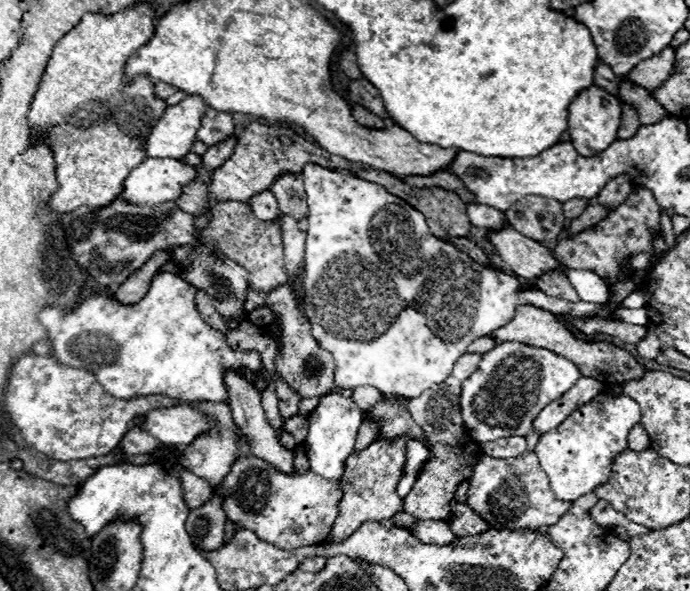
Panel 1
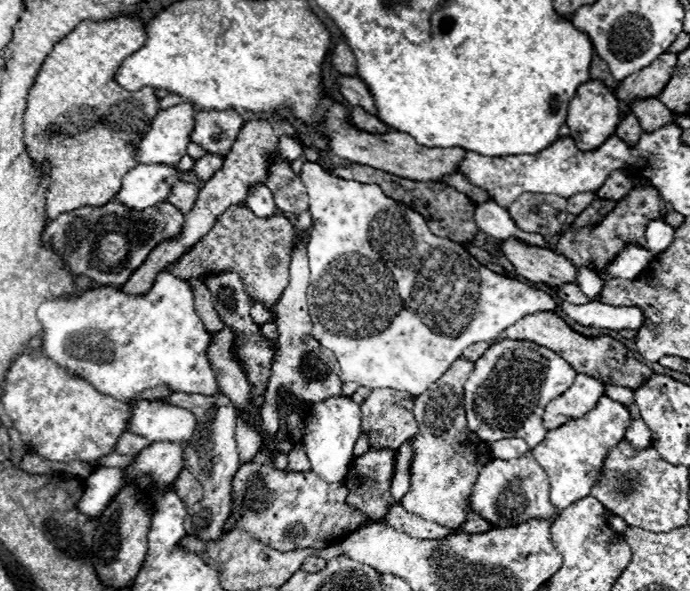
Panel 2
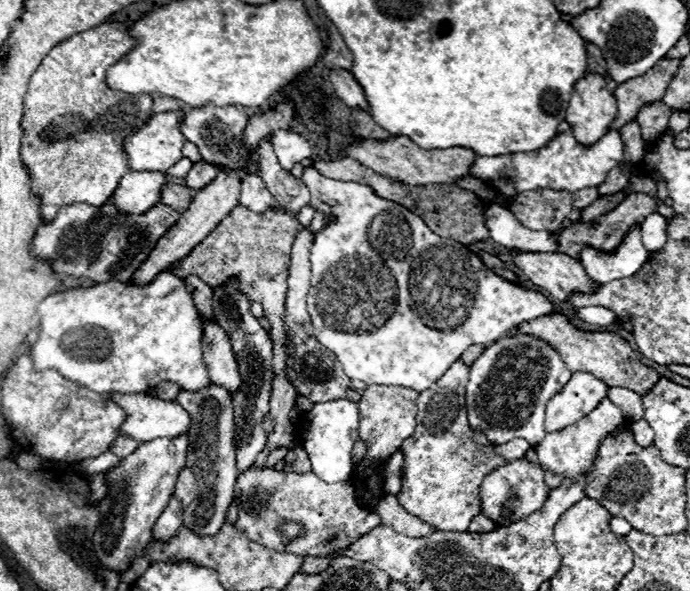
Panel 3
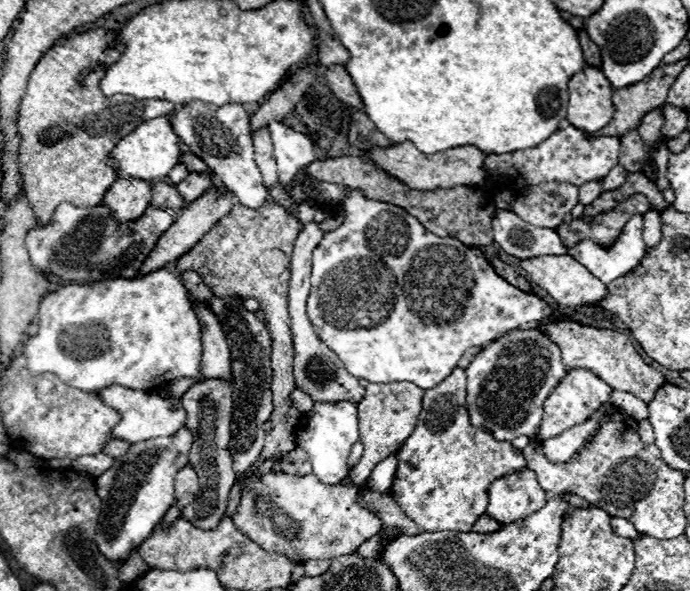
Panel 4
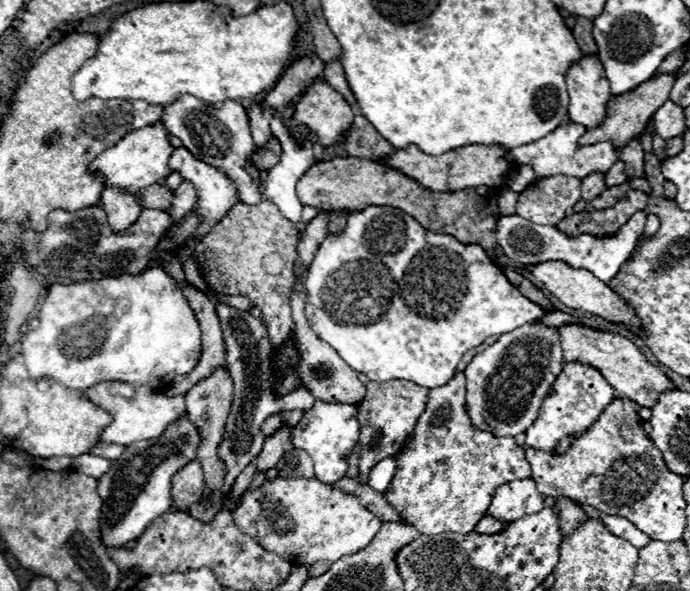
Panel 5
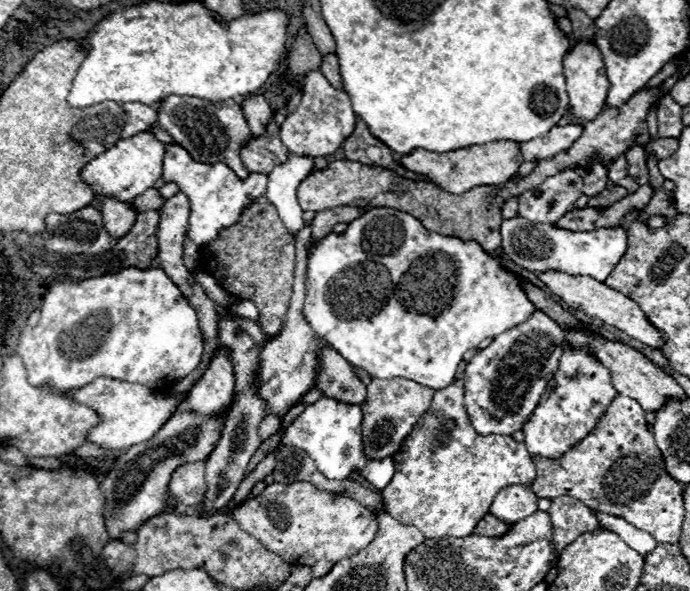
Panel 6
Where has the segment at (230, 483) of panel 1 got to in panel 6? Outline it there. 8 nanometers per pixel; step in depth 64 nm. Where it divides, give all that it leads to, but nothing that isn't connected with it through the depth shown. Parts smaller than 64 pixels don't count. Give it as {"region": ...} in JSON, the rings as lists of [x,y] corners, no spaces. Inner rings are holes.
{"region":[[[274,482],[256,498],[246,498],[246,502],[232,512],[232,518],[246,534],[254,536],[266,550],[278,554],[292,566],[312,566],[318,560],[338,562],[354,556],[366,548],[378,532],[376,516],[358,500],[342,494],[326,494],[326,490],[318,490],[310,482]]]}

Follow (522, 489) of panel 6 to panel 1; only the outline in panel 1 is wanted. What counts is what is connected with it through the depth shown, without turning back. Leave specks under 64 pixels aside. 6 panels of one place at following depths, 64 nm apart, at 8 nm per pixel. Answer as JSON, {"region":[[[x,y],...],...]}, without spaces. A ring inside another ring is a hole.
{"region":[[[524,452],[516,458],[492,458],[482,454],[470,478],[466,504],[482,518],[486,518],[490,528],[498,530],[536,530],[542,526],[552,526],[572,506],[572,502],[554,498],[548,476],[540,468],[534,452]]]}

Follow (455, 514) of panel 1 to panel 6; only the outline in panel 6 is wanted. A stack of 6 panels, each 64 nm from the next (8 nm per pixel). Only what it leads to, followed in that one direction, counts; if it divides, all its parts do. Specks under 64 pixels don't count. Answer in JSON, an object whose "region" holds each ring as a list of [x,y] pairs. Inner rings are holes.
{"region":[[[486,514],[482,518],[482,522],[478,522],[478,526],[474,528],[474,534],[478,534],[478,536],[502,536],[508,532],[508,528],[510,528],[508,524],[500,522],[492,514]]]}

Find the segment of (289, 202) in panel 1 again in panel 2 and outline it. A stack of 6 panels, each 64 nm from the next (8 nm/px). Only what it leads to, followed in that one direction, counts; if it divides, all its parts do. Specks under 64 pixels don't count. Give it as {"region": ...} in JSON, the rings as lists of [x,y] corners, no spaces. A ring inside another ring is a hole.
{"region":[[[274,162],[268,174],[266,186],[276,198],[276,206],[280,212],[298,216],[308,210],[308,194],[304,188],[304,182],[298,174],[288,170],[286,164]]]}

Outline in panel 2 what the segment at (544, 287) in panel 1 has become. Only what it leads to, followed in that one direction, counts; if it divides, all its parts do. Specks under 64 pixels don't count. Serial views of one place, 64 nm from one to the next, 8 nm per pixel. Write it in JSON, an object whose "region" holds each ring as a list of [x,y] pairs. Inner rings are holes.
{"region":[[[576,284],[560,286],[560,288],[556,290],[556,296],[562,298],[562,300],[566,300],[566,302],[572,302],[572,304],[586,304],[586,302],[590,302],[590,300],[580,292],[580,288],[578,288]]]}

